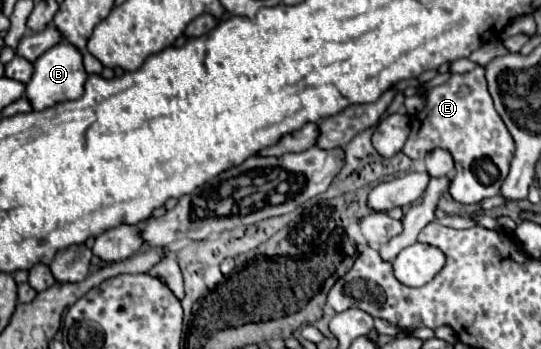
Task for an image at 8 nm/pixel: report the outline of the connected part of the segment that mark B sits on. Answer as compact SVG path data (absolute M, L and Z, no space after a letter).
M62 41L54 47L50 47L46 53L42 53L36 61L34 61L34 75L32 79L26 83L26 99L32 105L32 111L42 111L46 107L52 107L60 101L70 101L70 99L78 99L84 93L84 83L88 79L88 73L84 71L82 65L82 55L76 47L72 47L70 43Z

